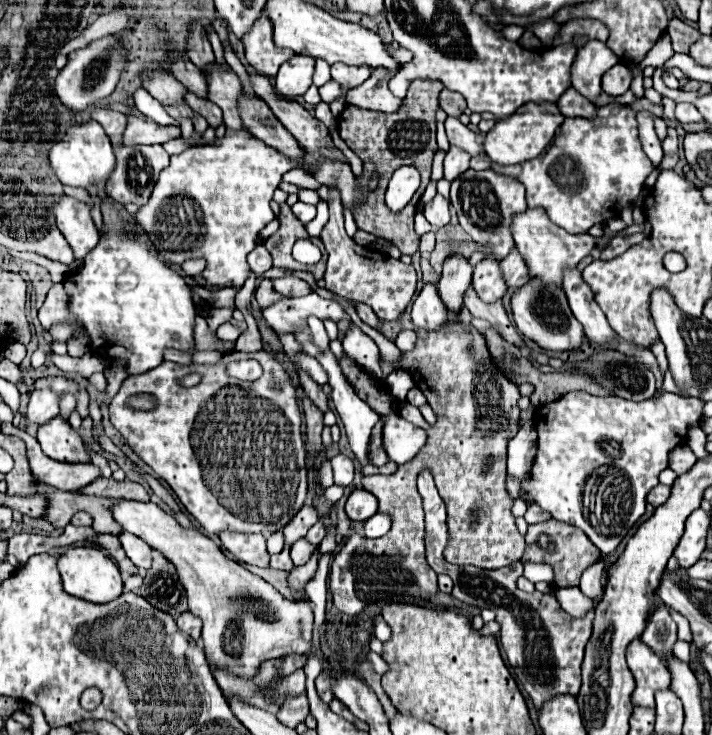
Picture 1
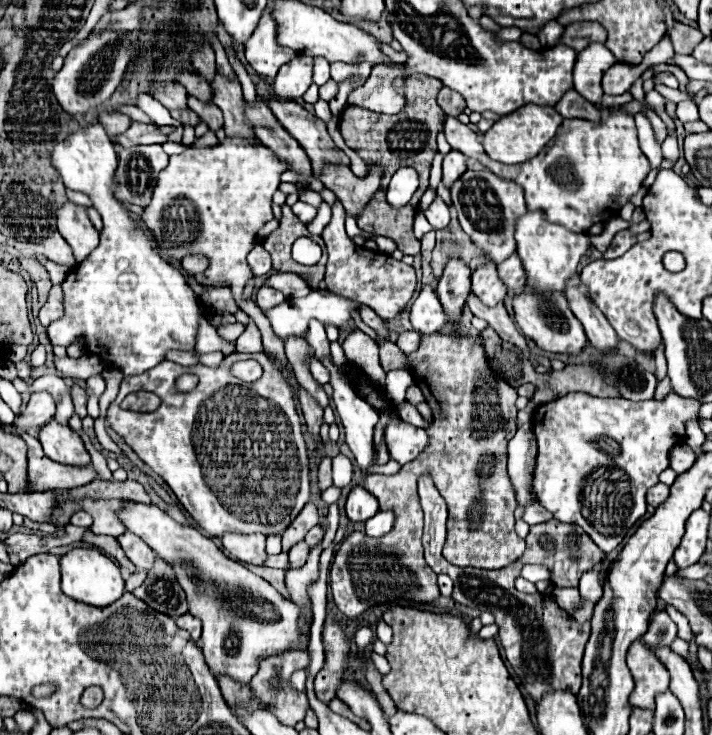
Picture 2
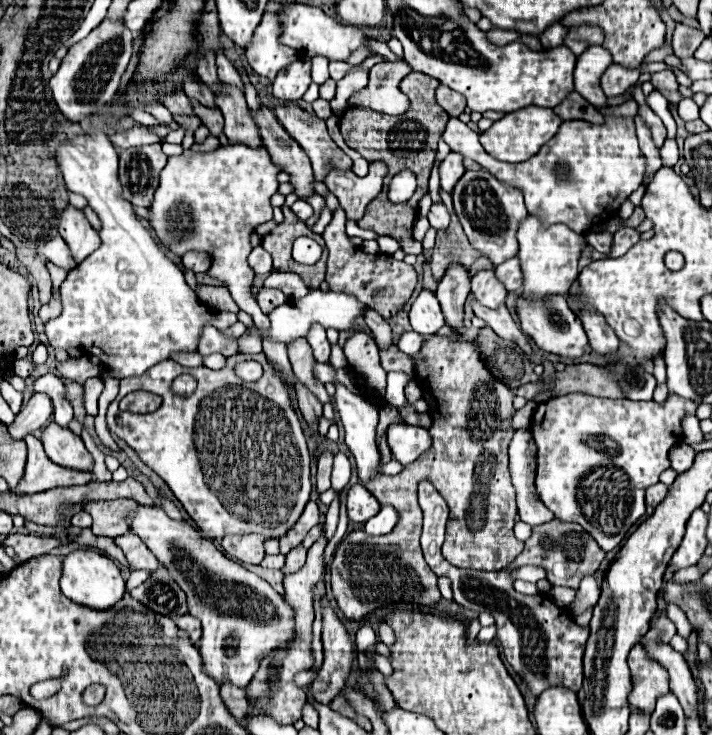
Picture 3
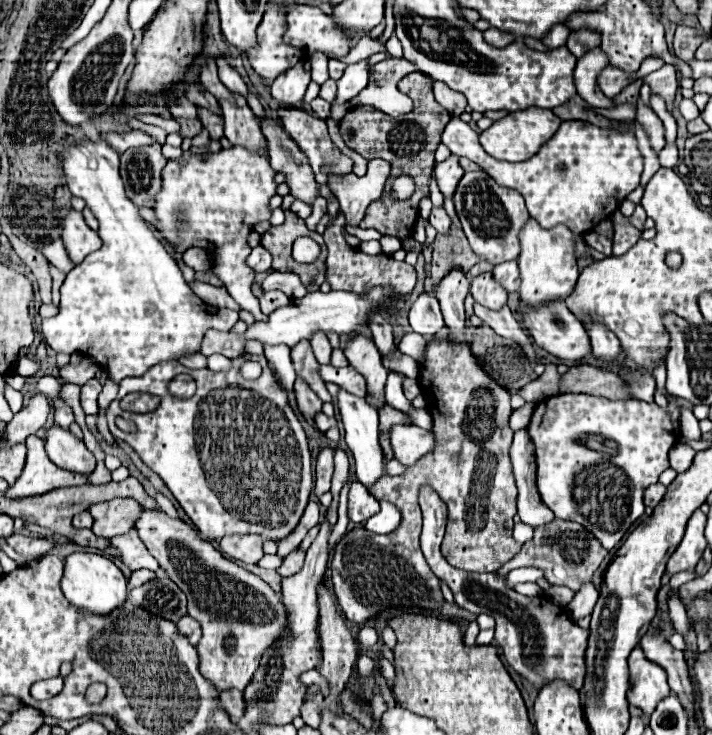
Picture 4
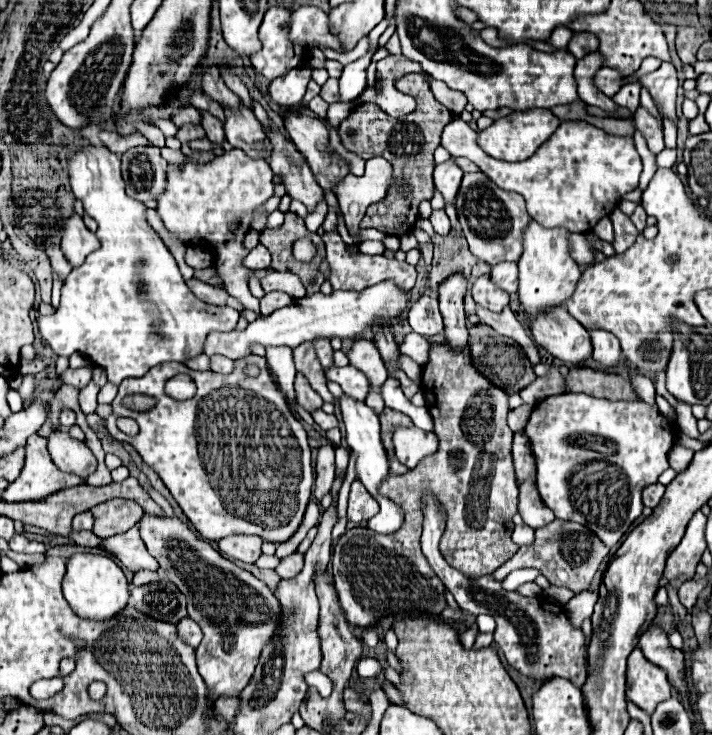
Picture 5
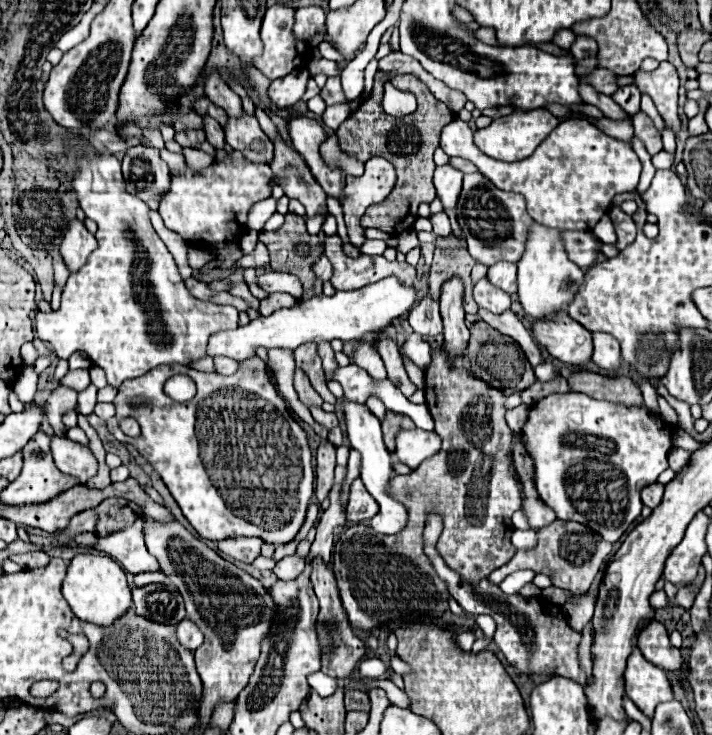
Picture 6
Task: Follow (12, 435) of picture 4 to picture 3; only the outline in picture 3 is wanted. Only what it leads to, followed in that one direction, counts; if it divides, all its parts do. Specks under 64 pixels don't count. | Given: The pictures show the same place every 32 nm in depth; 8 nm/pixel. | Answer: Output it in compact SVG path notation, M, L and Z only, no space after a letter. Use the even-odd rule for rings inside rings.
M42 392L32 394L26 408L16 414L16 420L10 424L8 432L12 438L22 440L24 434L30 434L38 428L44 428L52 414L54 414L54 404L52 404L50 396L42 394Z

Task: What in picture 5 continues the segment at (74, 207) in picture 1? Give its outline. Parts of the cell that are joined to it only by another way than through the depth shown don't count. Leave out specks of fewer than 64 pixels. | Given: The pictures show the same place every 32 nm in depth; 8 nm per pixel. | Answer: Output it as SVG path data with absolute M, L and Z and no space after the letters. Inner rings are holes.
M72 214L64 224L64 236L62 236L62 250L72 268L84 264L84 258L98 248L100 248L98 236L86 228L82 216Z

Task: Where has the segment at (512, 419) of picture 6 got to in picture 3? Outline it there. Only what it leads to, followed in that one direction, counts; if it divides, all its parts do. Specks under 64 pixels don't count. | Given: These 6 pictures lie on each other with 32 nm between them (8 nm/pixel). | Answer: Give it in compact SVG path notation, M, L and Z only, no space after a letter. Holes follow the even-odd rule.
M530 400L522 410L516 410L516 412L518 412L518 414L514 416L514 426L516 426L516 430L522 428L522 426L528 426L528 424L530 424L530 418L532 418L536 406L538 406L538 404Z

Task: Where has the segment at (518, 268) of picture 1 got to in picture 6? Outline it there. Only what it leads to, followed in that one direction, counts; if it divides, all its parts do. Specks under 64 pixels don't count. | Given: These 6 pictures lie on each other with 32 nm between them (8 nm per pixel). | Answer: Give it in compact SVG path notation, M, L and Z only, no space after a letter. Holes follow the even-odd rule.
M498 262L496 266L490 266L488 280L498 286L500 290L514 294L516 292L516 264L514 262Z

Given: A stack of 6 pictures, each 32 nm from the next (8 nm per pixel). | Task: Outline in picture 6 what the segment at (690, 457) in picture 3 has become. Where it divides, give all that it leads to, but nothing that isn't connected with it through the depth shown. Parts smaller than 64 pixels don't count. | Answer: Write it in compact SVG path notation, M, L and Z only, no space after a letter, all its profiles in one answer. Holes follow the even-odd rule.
M672 448L670 454L668 454L668 464L670 464L670 468L672 468L674 472L680 472L680 470L688 464L690 456L692 456L690 450L684 450L684 448Z

